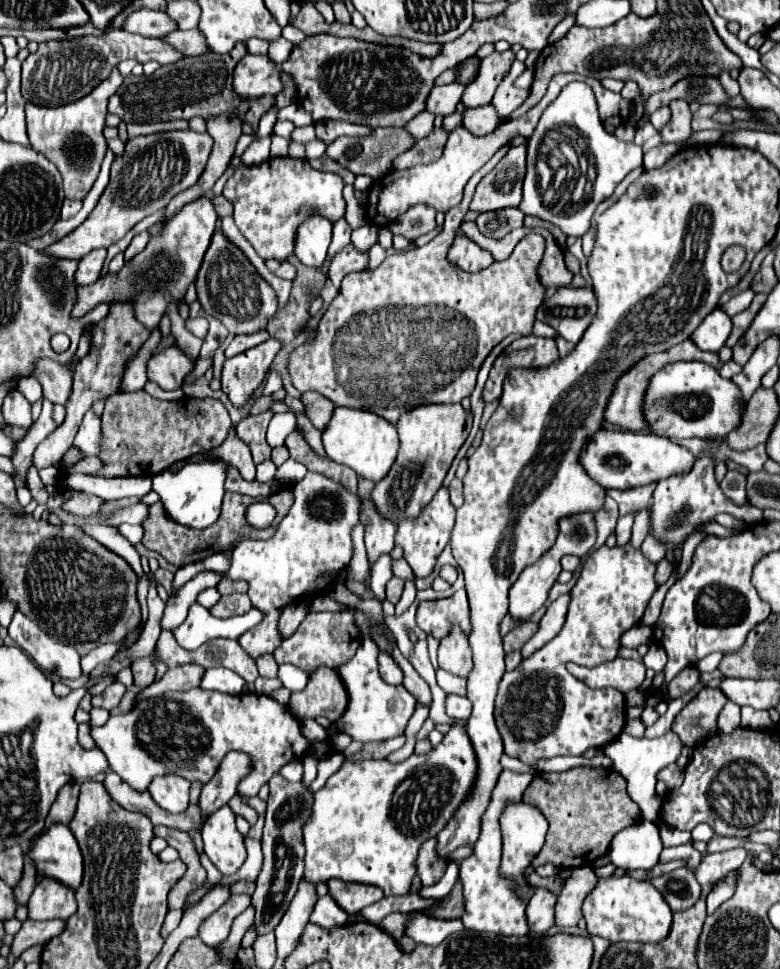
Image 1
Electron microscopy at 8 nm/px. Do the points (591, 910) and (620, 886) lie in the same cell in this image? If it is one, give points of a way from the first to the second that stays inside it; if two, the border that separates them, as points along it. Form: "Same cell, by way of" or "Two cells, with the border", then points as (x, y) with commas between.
Same cell, by way of (593, 911)

